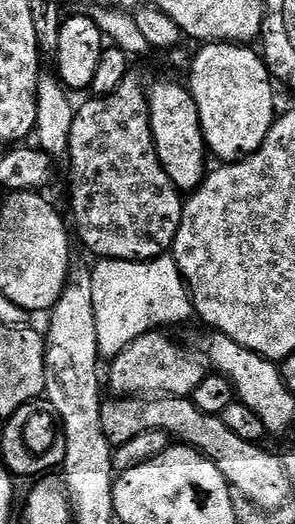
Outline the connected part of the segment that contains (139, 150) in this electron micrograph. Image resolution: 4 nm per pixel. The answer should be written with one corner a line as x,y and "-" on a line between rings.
128,90
122,91
115,96
104,98
89,98
85,105
76,109
71,126
71,142
67,153
69,160
69,204
73,207
73,214
77,218
77,232
81,240
94,252
94,257
108,258
110,260
153,260
156,256
164,256
170,251
179,234
181,226
181,209
183,207
182,193
177,191
171,178
163,170
163,166
157,161
157,153
153,147
153,138
150,135
149,113
146,105
137,100

